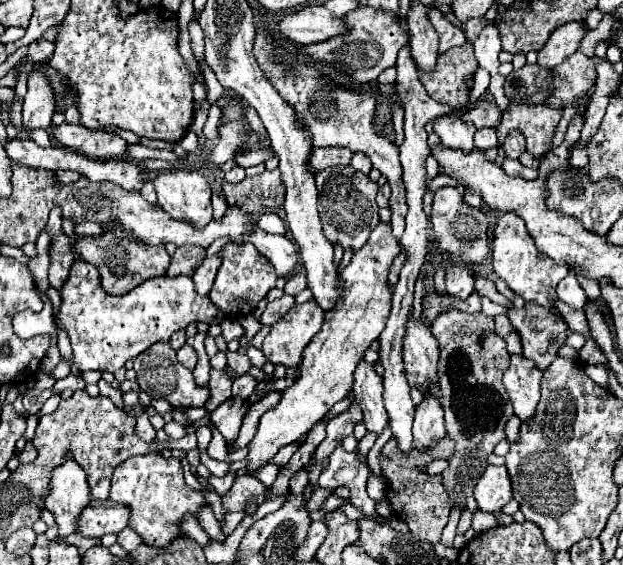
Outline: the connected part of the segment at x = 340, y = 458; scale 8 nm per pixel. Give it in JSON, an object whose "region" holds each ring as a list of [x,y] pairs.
{"region":[[[338,446],[328,458],[327,470],[321,472],[317,484],[334,490],[337,487],[349,488],[351,504],[363,510],[369,518],[381,518],[375,510],[375,502],[367,494],[369,469],[363,466],[355,453],[348,453]]]}

